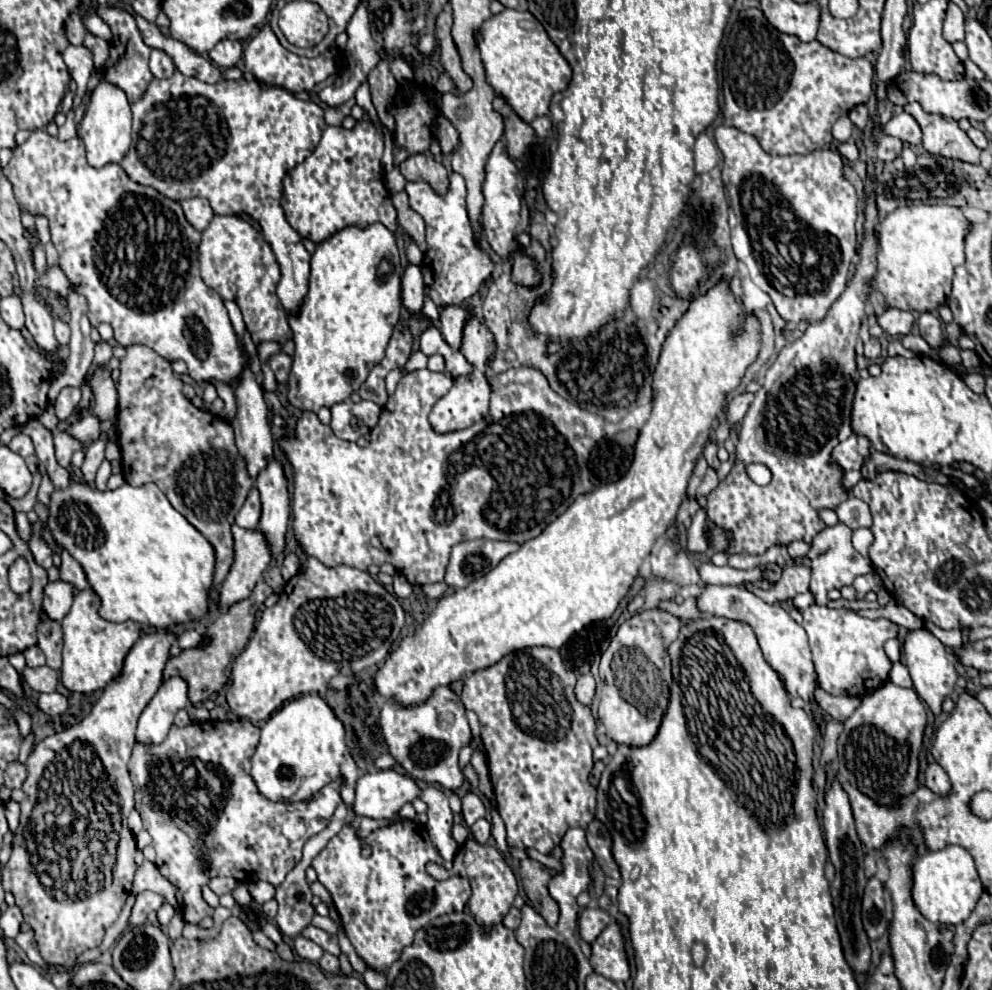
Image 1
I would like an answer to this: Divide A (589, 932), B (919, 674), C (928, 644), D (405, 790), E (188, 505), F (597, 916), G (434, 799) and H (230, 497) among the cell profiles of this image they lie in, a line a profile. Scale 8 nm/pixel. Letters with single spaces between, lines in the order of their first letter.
A F
B C
D
E H
G

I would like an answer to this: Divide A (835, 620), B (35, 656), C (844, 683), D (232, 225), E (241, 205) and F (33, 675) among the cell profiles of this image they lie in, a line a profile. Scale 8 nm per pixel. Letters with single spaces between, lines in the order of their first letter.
A C
B
D
E
F

